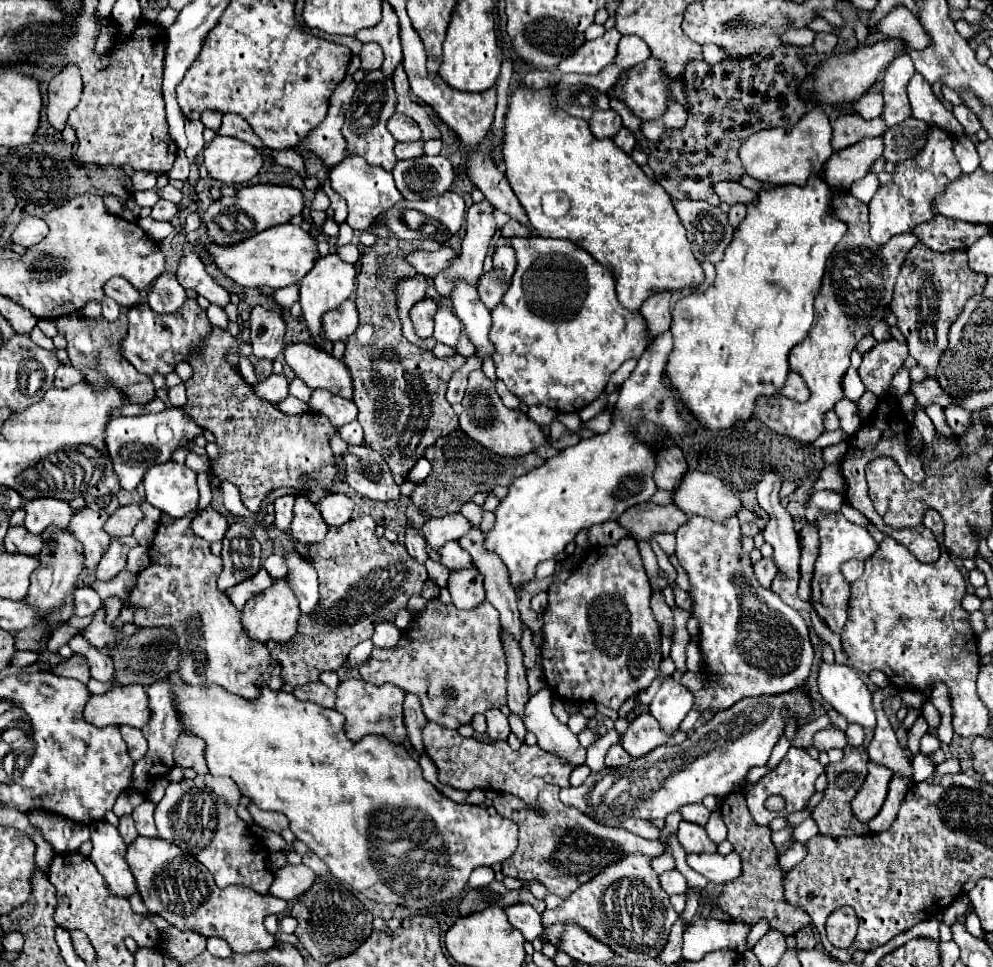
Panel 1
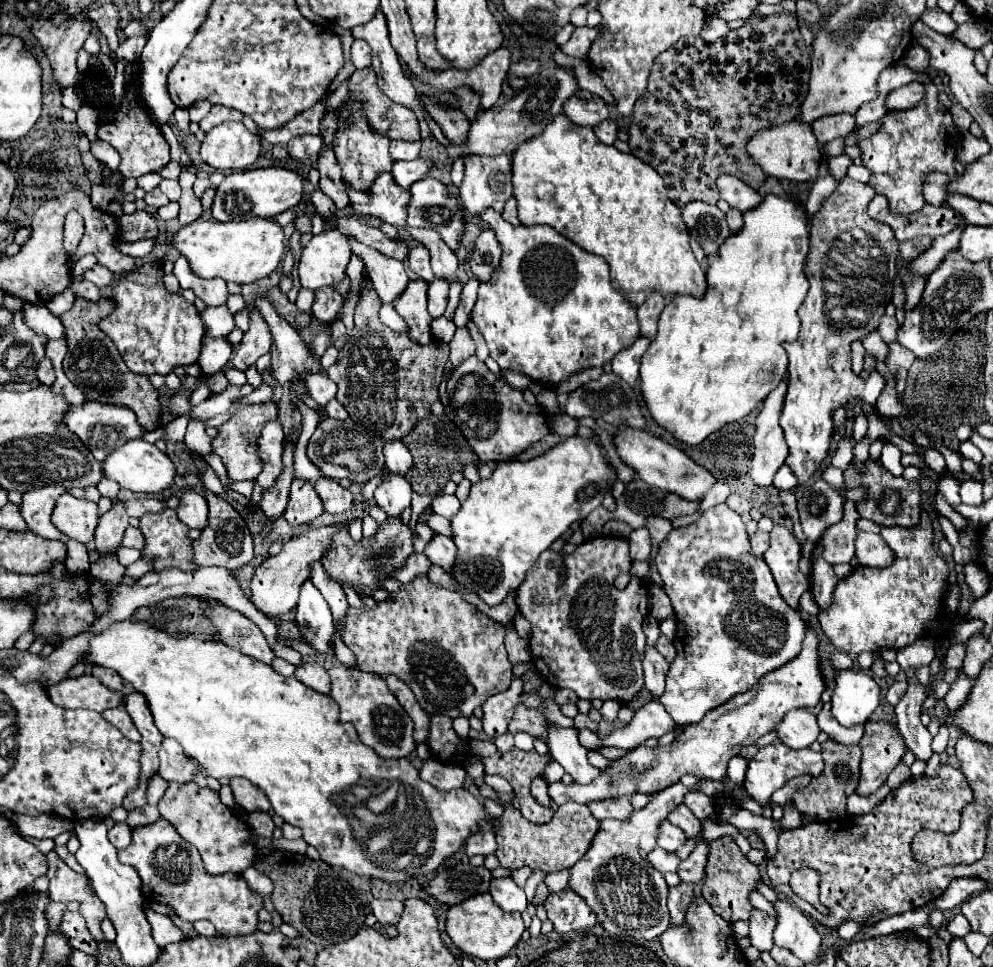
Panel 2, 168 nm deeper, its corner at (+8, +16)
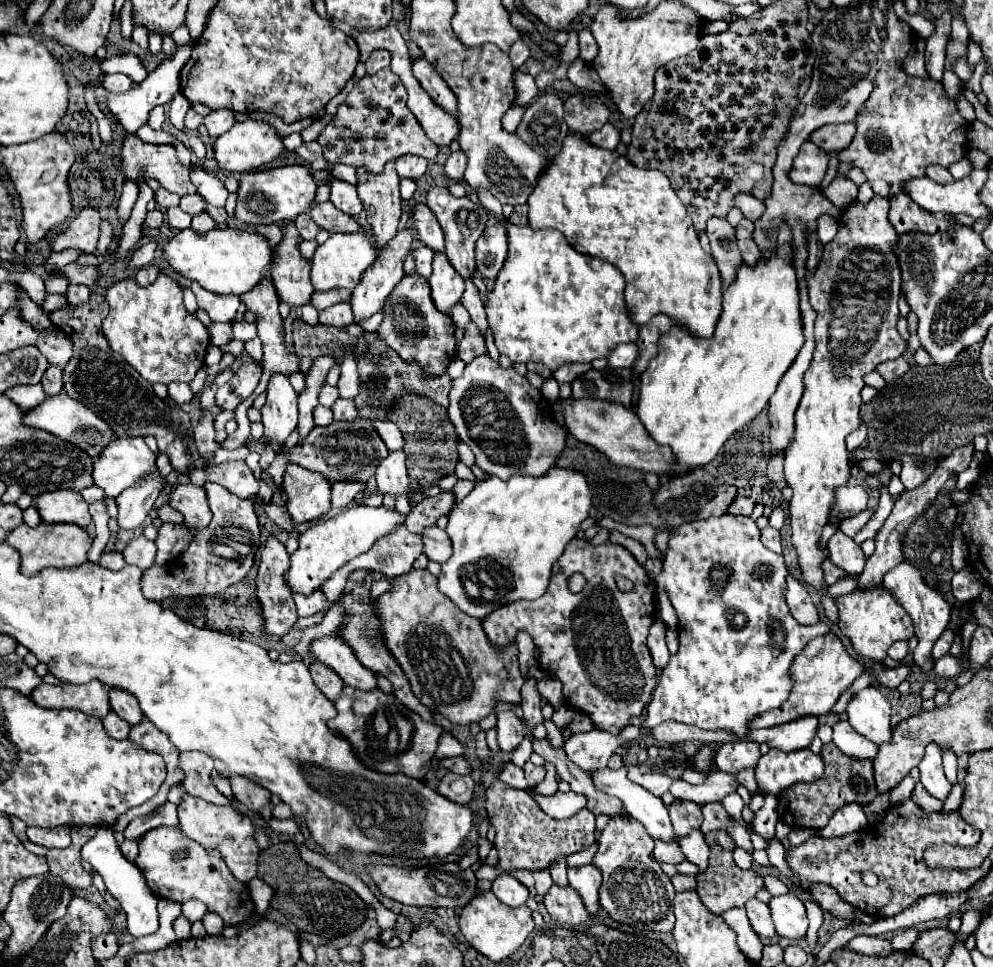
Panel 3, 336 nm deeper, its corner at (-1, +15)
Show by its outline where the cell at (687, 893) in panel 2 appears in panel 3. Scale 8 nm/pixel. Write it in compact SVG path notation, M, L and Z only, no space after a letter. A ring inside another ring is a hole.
M675 875L675 877L671 877L671 883L673 883L673 887L675 887L677 893L687 891L687 889L695 889L695 887L697 887L695 875Z

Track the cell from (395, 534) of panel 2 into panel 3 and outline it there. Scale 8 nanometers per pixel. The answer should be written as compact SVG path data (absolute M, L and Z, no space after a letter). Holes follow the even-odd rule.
M451 491L449 493L439 493L435 497L419 501L417 505L411 507L411 513L407 515L405 527L413 533L421 533L425 527L435 525L435 521L441 515L447 515L449 509L453 507L453 503L455 503L455 495Z

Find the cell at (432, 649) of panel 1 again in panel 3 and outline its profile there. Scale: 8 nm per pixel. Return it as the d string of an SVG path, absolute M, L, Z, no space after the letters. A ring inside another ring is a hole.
M411 569L407 575L393 579L389 593L375 601L375 609L383 623L383 637L387 649L393 653L401 669L405 671L413 693L417 699L431 709L441 713L453 723L469 725L483 721L497 703L521 703L521 675L517 663L517 645L507 645L505 649L495 649L481 627L481 621L461 613L449 597L437 589L437 579L427 569Z

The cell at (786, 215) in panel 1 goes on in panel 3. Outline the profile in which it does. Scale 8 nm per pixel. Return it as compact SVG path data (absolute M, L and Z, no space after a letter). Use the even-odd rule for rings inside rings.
M783 225L779 231L777 249L769 261L761 257L757 267L739 267L737 279L723 293L723 313L711 339L691 337L681 325L673 325L659 341L657 357L649 361L647 369L641 373L637 417L659 445L671 447L675 455L675 465L671 469L673 475L681 475L693 467L711 463L723 443L737 429L751 423L763 407L767 407L769 397L775 393L781 377L803 347L799 289L789 237L789 225Z

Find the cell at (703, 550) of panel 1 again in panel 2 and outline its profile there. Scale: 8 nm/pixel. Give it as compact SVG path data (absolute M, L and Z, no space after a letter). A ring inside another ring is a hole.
M718 504L702 512L700 522L672 528L660 544L656 568L664 580L664 590L672 600L678 622L678 638L674 638L678 654L670 664L664 696L660 696L664 708L678 726L700 722L708 710L746 692L760 676L788 664L800 654L806 622L798 610L788 608L766 562L750 552L746 526L728 504Z

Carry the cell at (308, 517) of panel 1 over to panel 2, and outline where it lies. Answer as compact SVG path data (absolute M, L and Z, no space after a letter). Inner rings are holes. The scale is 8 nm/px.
M294 480L290 490L290 502L284 510L284 518L292 526L302 526L316 520L324 512L322 500L306 480Z

